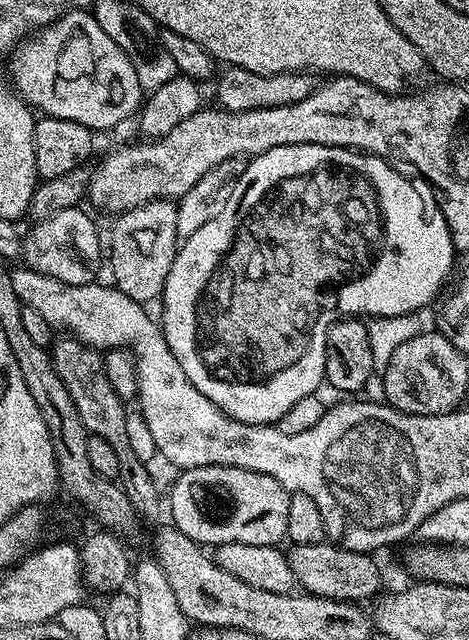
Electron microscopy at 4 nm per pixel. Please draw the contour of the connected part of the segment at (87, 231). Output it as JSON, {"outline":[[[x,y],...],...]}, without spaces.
{"outline":[[[73,206],[64,212],[56,212],[43,222],[34,222],[22,243],[22,258],[29,269],[44,276],[52,276],[61,282],[73,282],[83,286],[95,281],[98,269],[104,266],[104,238],[98,235],[98,226],[82,211]]]}

